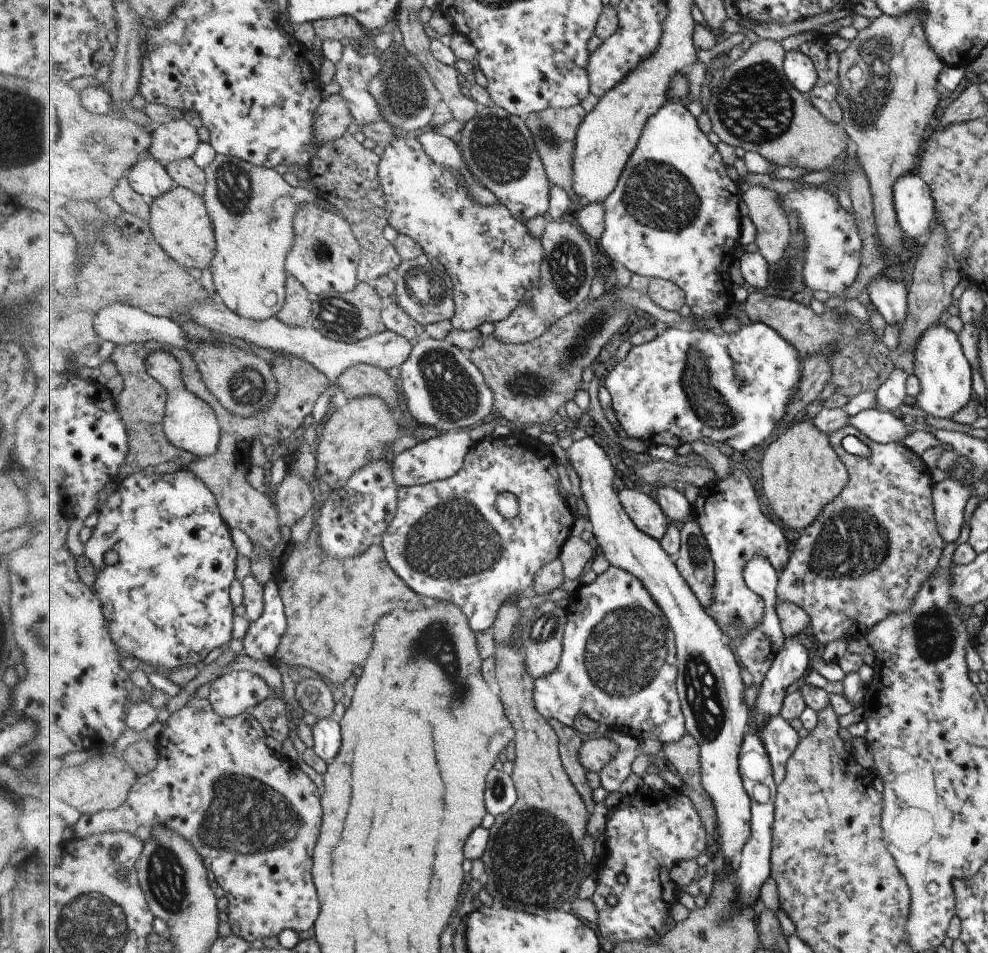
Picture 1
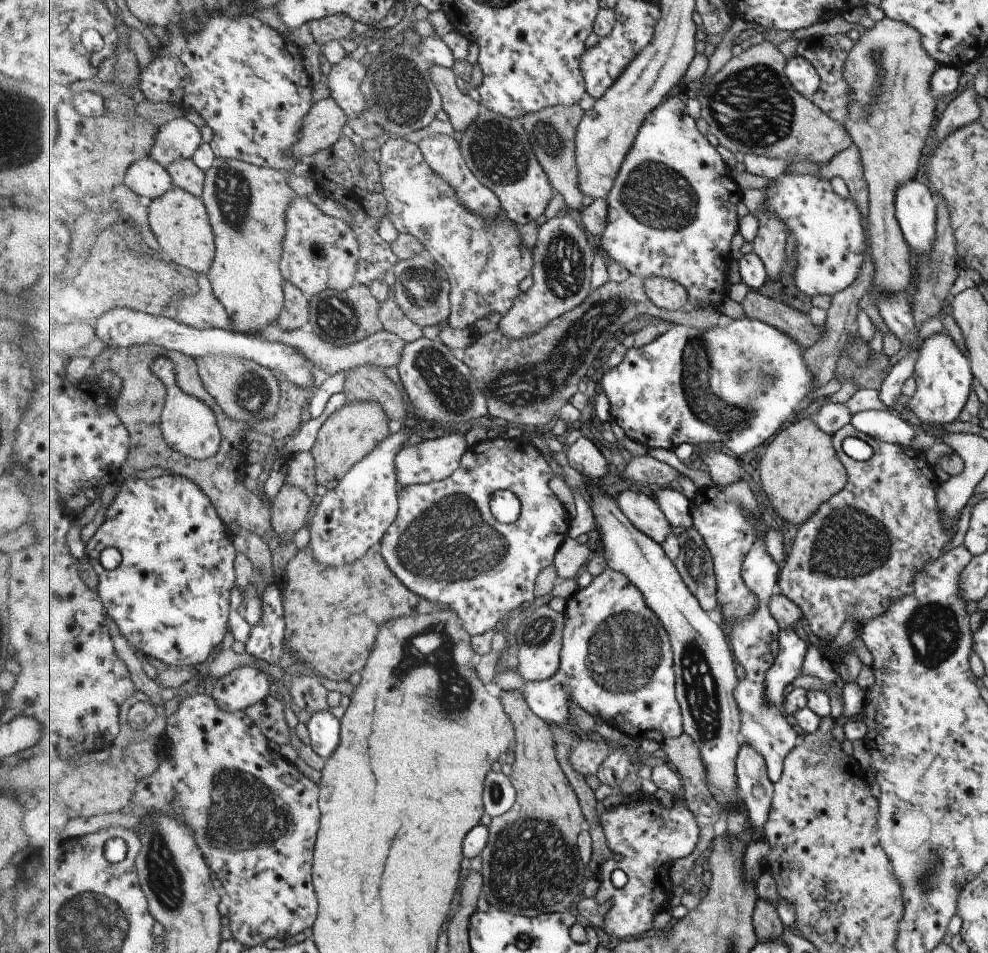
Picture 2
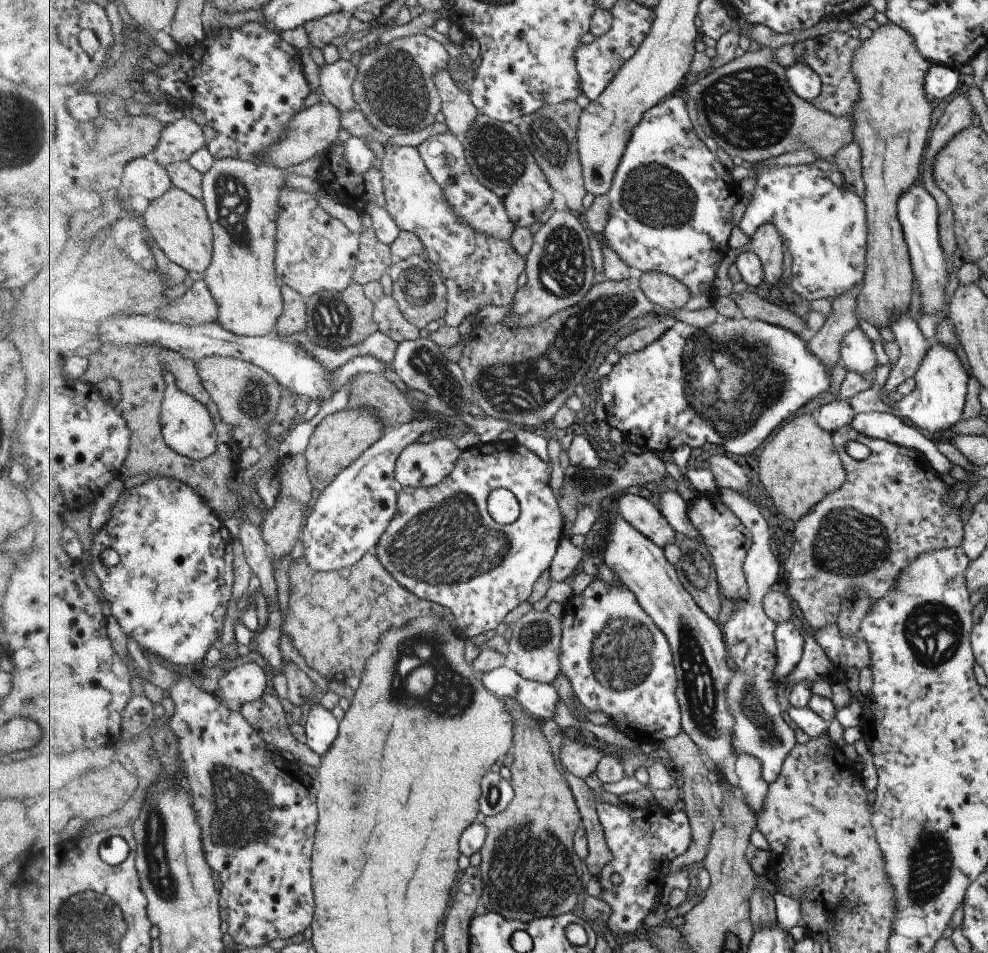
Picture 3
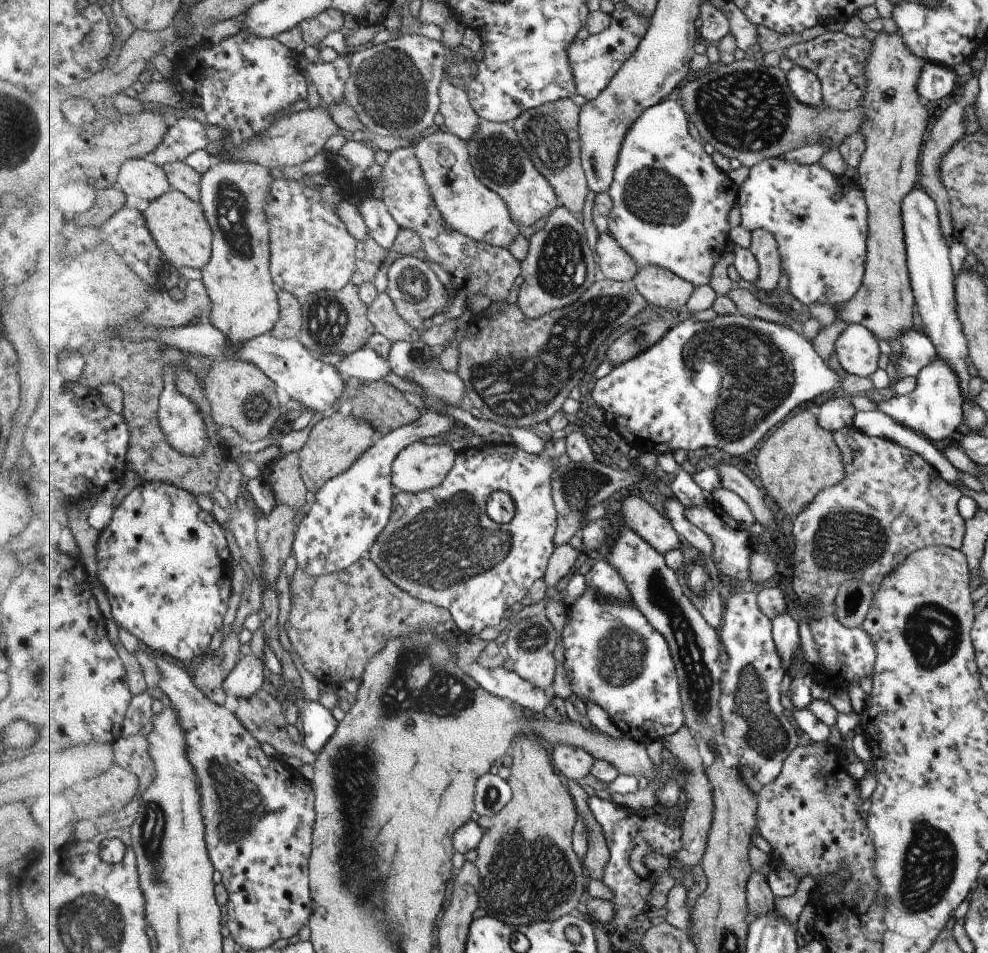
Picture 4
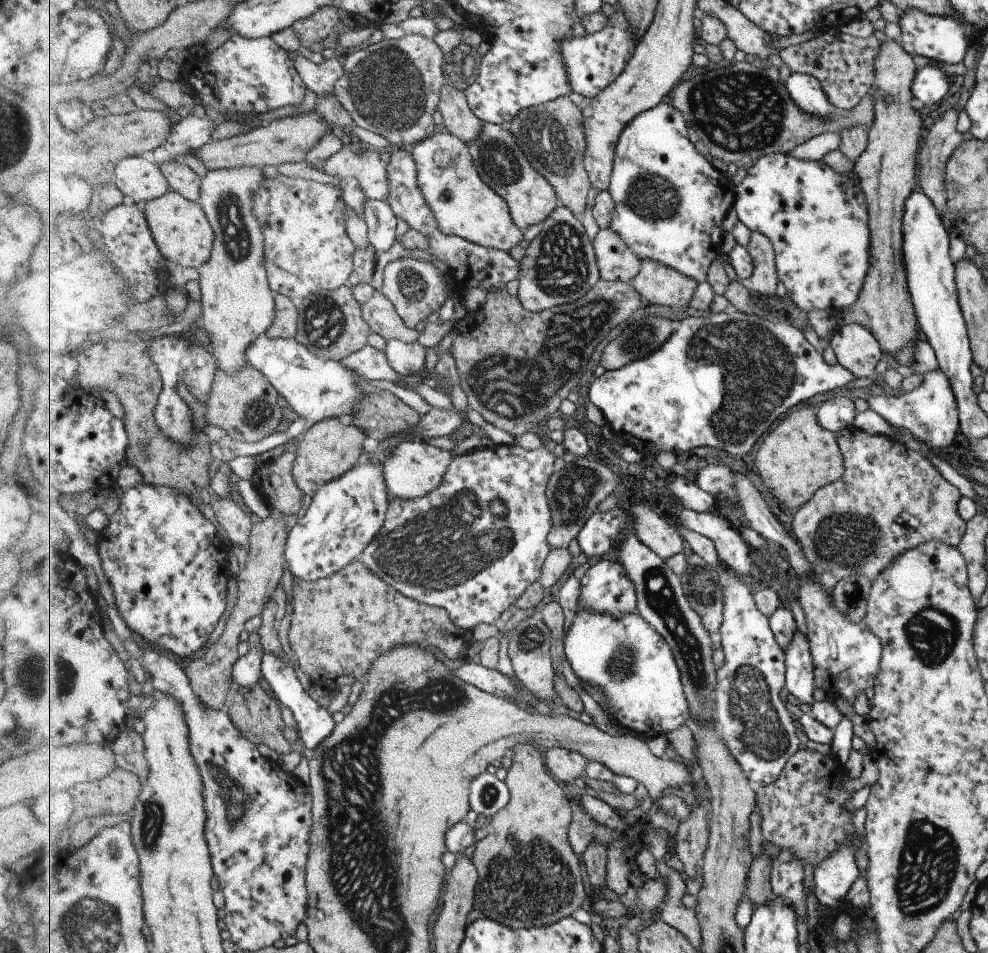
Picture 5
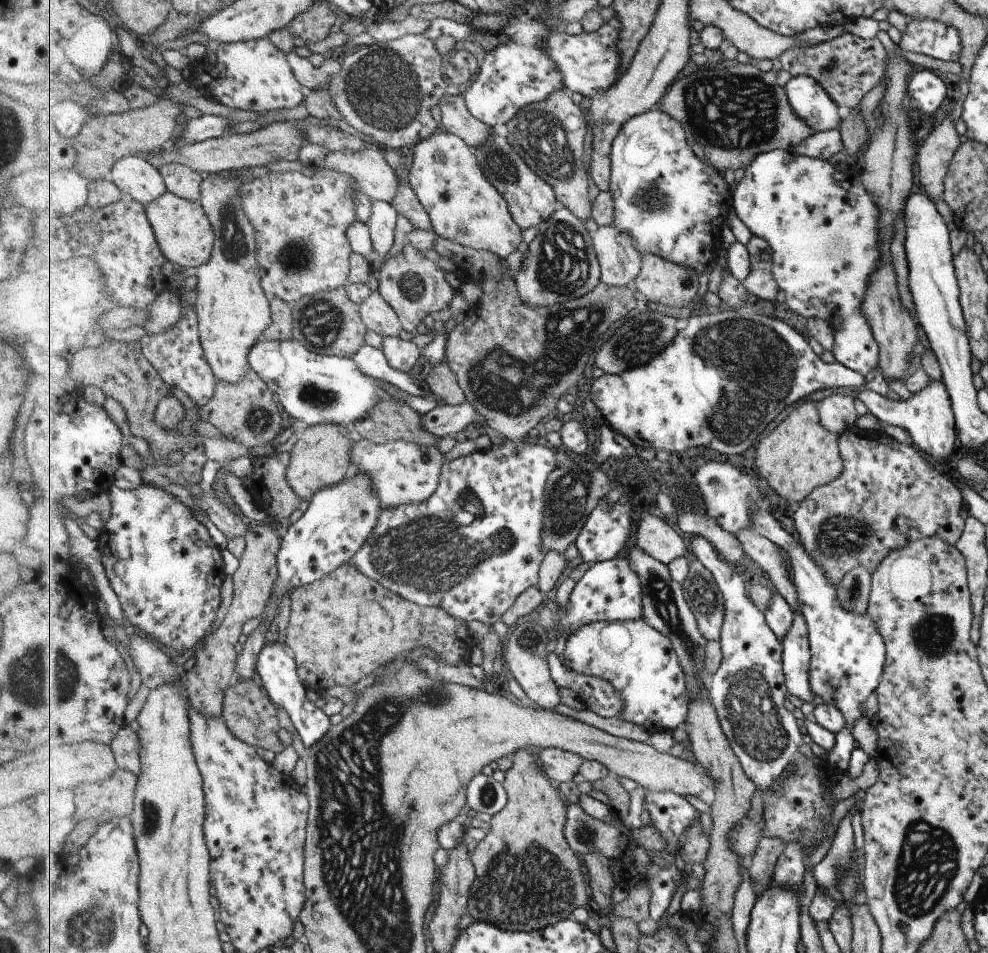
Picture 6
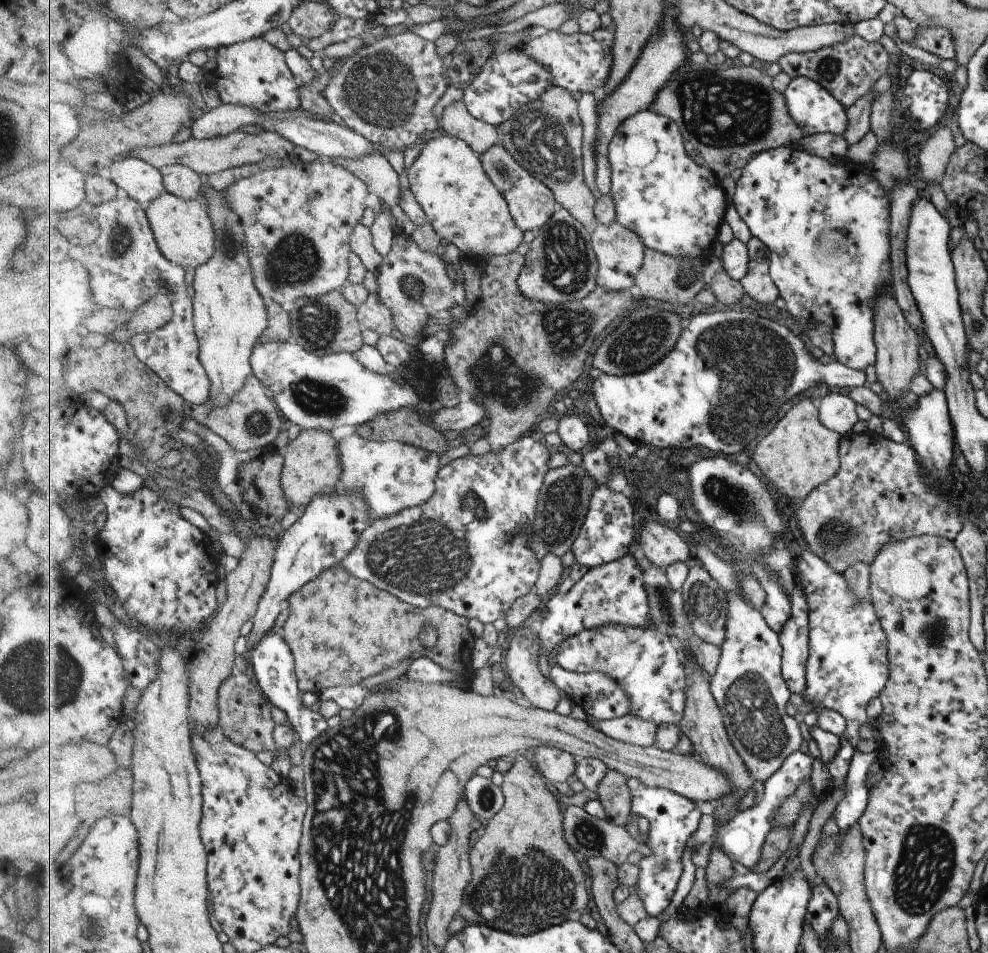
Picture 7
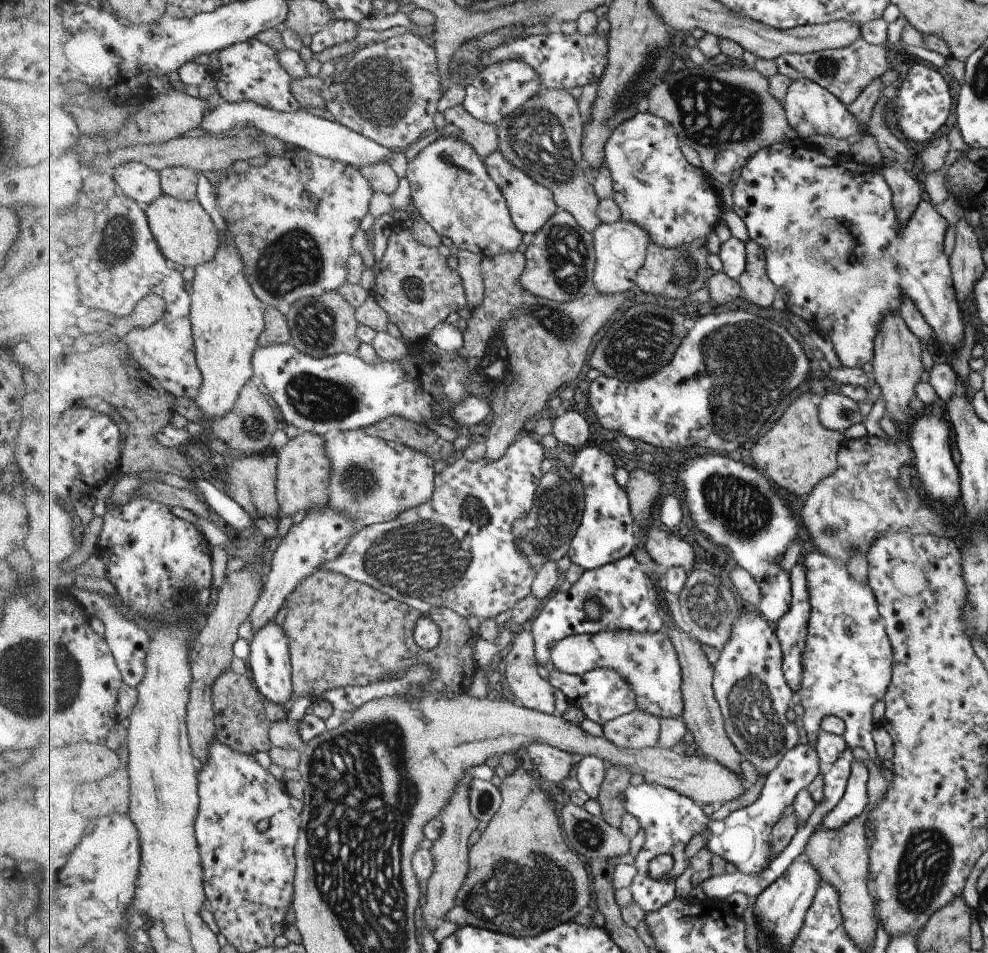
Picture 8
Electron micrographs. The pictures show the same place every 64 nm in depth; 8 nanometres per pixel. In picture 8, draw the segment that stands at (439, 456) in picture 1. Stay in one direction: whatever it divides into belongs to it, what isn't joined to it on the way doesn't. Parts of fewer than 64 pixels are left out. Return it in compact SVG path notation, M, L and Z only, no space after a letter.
M366 429L343 431L327 440L327 456L334 467L328 506L349 514L359 529L395 520L399 514L428 503L435 494L436 473L431 458L414 447L367 434Z

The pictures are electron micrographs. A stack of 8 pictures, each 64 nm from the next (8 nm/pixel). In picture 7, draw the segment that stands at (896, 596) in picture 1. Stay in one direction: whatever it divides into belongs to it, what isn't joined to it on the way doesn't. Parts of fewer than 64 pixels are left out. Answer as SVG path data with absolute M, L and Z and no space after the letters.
M868 430L862 434L849 432L844 435L839 446L838 473L819 485L796 511L798 526L808 550L825 560L835 571L843 573L859 561L869 565L879 548L892 541L932 535L952 542L962 528L958 507L954 501L951 504L954 500L951 496L929 483L923 484L917 474L919 468L914 451L907 442L896 444Z

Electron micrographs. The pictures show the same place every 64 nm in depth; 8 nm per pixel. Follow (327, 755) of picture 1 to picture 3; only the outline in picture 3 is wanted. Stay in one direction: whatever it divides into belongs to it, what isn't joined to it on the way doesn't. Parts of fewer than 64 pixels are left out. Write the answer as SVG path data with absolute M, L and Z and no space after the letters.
M322 705L310 708L304 726L308 738L306 743L321 756L325 756L339 738L340 721Z

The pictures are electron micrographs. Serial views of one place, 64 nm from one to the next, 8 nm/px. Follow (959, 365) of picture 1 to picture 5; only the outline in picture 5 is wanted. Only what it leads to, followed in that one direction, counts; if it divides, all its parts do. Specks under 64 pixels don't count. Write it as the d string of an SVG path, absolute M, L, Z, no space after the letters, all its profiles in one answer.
M935 370L921 375L924 380L919 387L900 396L869 396L866 400L868 409L880 415L893 428L907 432L917 443L929 451L937 452L949 446L954 435L958 434L958 417L956 405L946 375Z

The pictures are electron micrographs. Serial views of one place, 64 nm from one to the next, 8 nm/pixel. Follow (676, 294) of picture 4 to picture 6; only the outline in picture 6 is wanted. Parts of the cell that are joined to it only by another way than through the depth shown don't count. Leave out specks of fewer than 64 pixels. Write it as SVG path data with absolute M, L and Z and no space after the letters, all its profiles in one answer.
M647 253L643 254L642 270L635 280L633 289L637 289L643 294L648 302L681 308L697 298L699 277L700 273L688 265L679 265L661 256Z

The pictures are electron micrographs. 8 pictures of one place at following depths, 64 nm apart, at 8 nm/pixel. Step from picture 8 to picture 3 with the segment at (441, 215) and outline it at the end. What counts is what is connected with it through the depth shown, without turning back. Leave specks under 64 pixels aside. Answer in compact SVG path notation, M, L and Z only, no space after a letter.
M446 132L433 135L417 147L427 168L433 174L433 178L447 192L447 202L451 202L451 208L455 210L455 214L459 214L462 224L469 224L473 230L479 230L481 234L501 238L501 240L512 238L516 226L514 222L511 222L510 215L507 214L506 203L490 187L479 182L467 162L466 146L457 138L456 134Z

